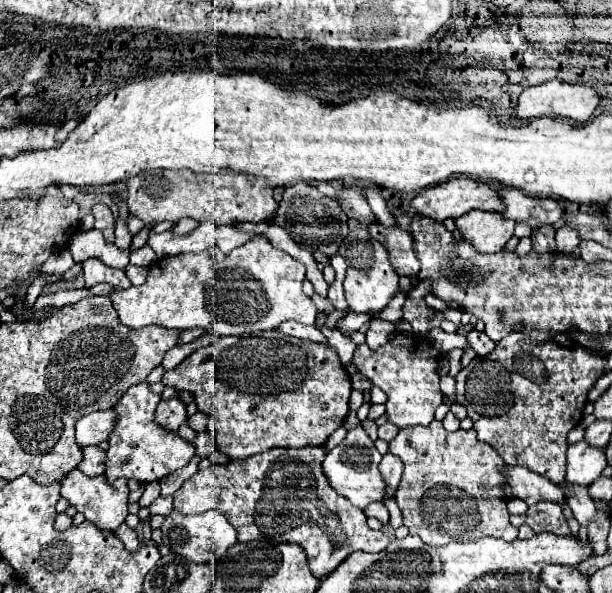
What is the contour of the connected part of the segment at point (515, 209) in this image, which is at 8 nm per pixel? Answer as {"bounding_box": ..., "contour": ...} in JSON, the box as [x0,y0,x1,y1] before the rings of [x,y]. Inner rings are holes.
{"bounding_box":[501,189,561,229],"contour":[[[503,189],[501,195],[505,203],[505,211],[501,215],[505,219],[527,223],[533,229],[553,225],[561,219],[561,205],[551,197],[531,197],[519,189]]]}

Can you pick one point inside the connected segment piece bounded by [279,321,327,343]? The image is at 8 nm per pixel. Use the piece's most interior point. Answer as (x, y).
(291, 328)

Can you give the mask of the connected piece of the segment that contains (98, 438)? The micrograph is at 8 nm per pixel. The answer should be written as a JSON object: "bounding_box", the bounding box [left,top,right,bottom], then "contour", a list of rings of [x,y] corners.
{"bounding_box":[75,409,115,449],"contour":[[[111,409],[83,415],[77,421],[75,439],[81,449],[85,449],[89,445],[99,445],[99,443],[107,441],[109,433],[113,431],[113,425],[115,425],[115,413]]]}

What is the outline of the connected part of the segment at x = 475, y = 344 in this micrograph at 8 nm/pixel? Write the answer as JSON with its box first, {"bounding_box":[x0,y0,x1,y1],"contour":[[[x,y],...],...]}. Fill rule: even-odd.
{"bounding_box":[467,329,495,355],"contour":[[[477,329],[469,331],[469,333],[467,333],[467,339],[469,339],[469,343],[471,343],[471,347],[473,347],[473,351],[475,351],[477,355],[487,355],[487,353],[491,353],[493,347],[495,347],[495,343],[493,343],[491,339],[487,339],[487,335],[481,333],[481,331],[477,331]]]}

